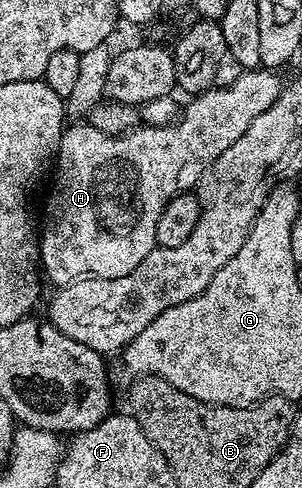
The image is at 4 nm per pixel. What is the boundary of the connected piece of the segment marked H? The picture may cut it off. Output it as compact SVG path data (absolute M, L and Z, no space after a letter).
M273 70L242 71L241 76L235 78L235 82L231 82L231 86L207 90L192 97L188 101L190 104L186 108L184 105L183 111L172 122L138 126L129 132L122 132L119 136L105 136L103 130L95 130L87 122L70 123L62 131L61 140L57 144L55 153L57 169L53 172L53 185L49 188L49 197L45 200L45 217L42 220L40 217L39 220L39 264L43 269L44 279L48 283L50 280L53 286L64 286L75 280L91 276L123 278L127 274L131 274L131 270L135 270L135 266L139 266L139 262L143 262L143 258L147 258L147 254L151 254L151 250L157 247L155 226L159 224L159 214L163 212L163 206L167 206L167 202L171 198L175 198L178 192L196 189L197 184L201 181L201 175L215 162L215 158L219 158L219 154L223 154L223 150L227 150L227 146L231 146L236 140L243 138L247 126L251 126L251 122L255 122L255 118L259 118L259 114L263 114L263 110L270 108L279 99L283 91L283 83L281 84L277 75L278 73Z

